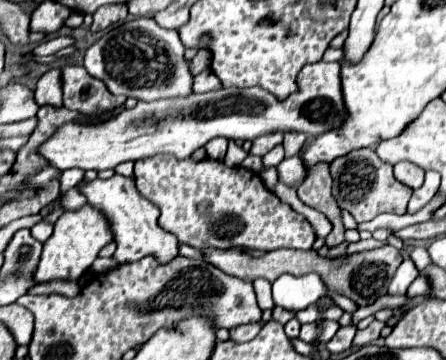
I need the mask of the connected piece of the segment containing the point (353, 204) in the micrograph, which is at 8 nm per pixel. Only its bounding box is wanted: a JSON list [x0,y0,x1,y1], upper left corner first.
[330,147,412,223]

